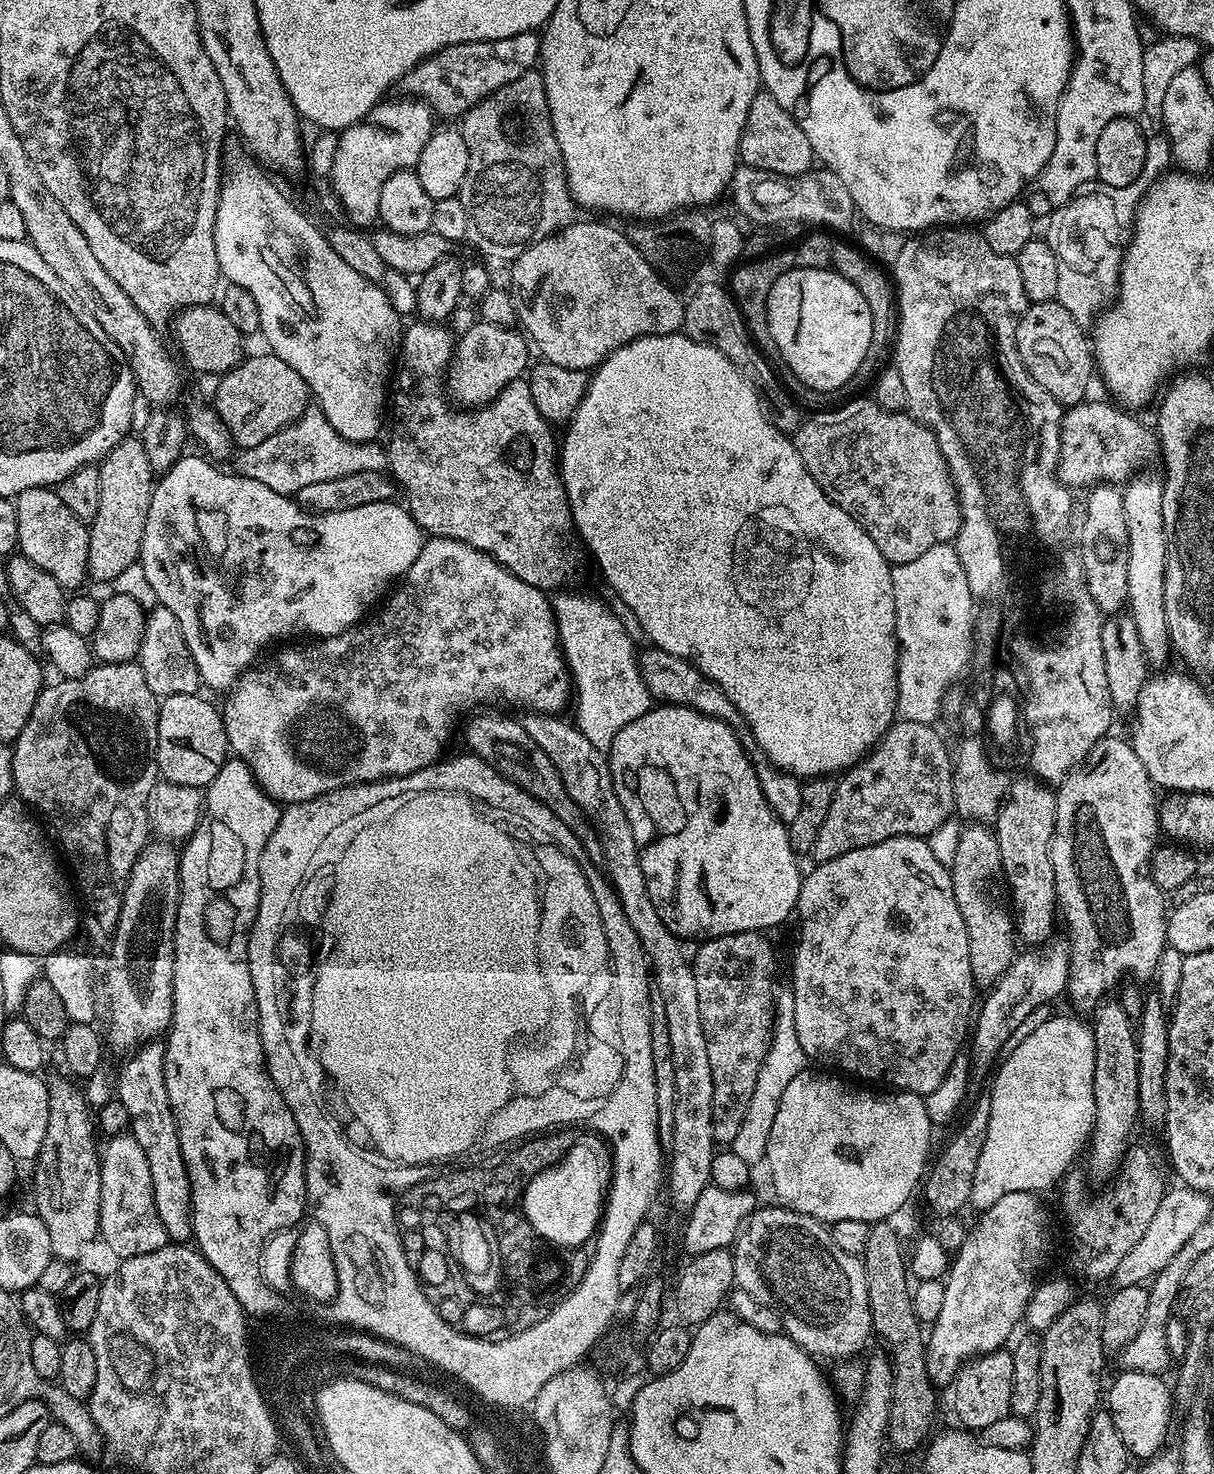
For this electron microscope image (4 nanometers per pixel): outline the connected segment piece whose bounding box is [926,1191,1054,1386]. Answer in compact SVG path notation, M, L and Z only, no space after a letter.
M1009 1192L994 1206L983 1211L955 1253L945 1279L945 1304L928 1332L927 1374L933 1384L949 1385L961 1366L970 1359L999 1351L1012 1330L1023 1321L1026 1306L1035 1290L1036 1277L1048 1262L1054 1248L1054 1222L1037 1193Z

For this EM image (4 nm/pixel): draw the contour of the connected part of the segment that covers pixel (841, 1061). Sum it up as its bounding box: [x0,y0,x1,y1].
[790,836,976,1096]

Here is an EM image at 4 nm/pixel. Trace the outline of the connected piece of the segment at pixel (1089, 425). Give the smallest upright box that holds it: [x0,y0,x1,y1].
[1056,399,1158,490]

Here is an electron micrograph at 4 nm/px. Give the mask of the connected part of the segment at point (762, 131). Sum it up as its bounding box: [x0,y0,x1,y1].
[740,90,814,176]

